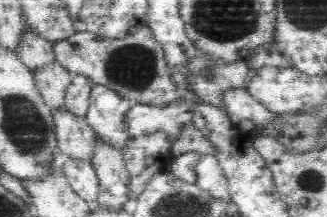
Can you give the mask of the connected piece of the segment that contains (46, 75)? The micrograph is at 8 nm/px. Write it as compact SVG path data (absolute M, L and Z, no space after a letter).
M55 57L53 61L46 62L32 71L35 86L43 100L50 107L64 106L64 95L74 78L72 72L66 70Z

